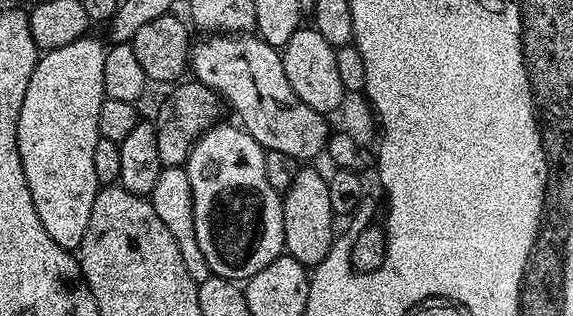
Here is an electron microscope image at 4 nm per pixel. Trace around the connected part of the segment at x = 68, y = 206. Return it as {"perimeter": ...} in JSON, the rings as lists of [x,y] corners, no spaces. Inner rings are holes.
{"perimeter":[[[84,37],[77,41],[69,41],[69,45],[61,45],[61,49],[42,52],[37,61],[37,69],[33,69],[33,77],[29,77],[29,90],[25,93],[25,101],[21,104],[21,122],[17,124],[17,149],[21,149],[21,165],[25,165],[25,181],[29,181],[29,193],[33,193],[33,205],[37,209],[37,217],[41,217],[41,225],[45,225],[45,233],[57,241],[69,252],[74,252],[81,245],[85,237],[85,229],[89,225],[89,213],[93,213],[93,201],[99,192],[100,183],[97,181],[97,173],[93,170],[93,149],[97,149],[99,140],[98,114],[105,98],[105,57],[107,47],[102,39]]]}

